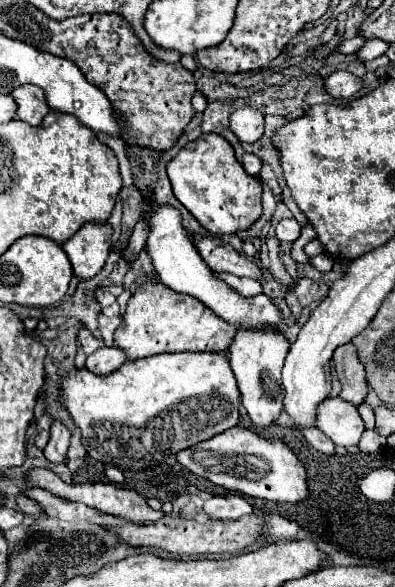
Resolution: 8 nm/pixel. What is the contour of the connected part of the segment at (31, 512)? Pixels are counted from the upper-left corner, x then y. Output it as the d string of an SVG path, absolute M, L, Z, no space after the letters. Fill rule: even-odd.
M24 494L18 496L16 502L18 502L18 510L20 510L22 514L26 514L26 516L40 518L40 516L44 514L44 510L40 510L40 504L36 504L32 498L28 498L28 496L24 496Z

